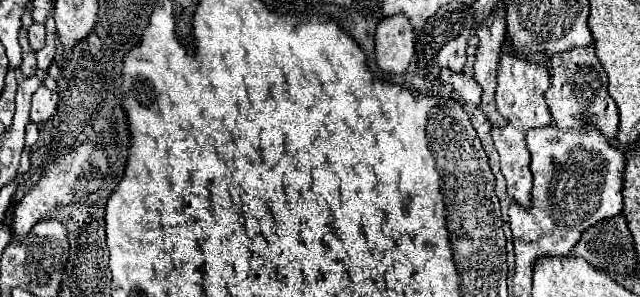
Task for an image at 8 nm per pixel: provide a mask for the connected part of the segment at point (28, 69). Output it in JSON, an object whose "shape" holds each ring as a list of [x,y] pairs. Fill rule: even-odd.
{"shape":[[[21,29],[19,33],[19,43],[23,49],[23,63],[21,63],[21,73],[23,77],[33,77],[37,71],[37,59],[35,59],[35,51],[31,49],[29,41],[27,41],[27,31]]]}

